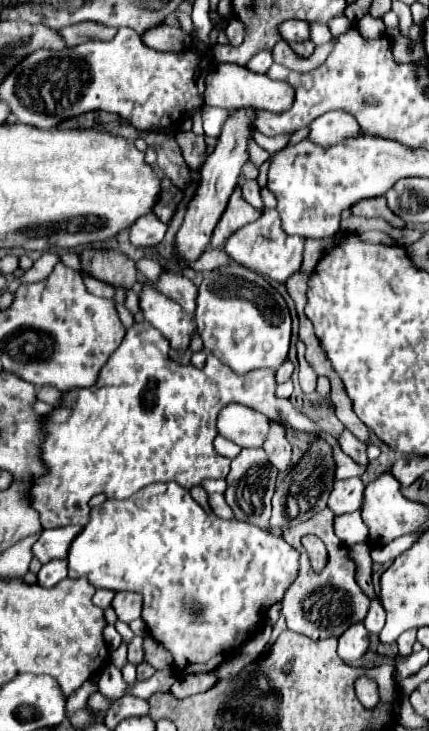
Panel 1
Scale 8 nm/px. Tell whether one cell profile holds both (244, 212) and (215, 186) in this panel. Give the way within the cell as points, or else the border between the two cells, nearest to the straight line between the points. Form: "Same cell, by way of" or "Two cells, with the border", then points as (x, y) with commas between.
Two cells, with the border (209, 247), (214, 229), (216, 228), (218, 221), (222, 218), (222, 215), (226, 210), (228, 201), (230, 200), (232, 193), (236, 189)

